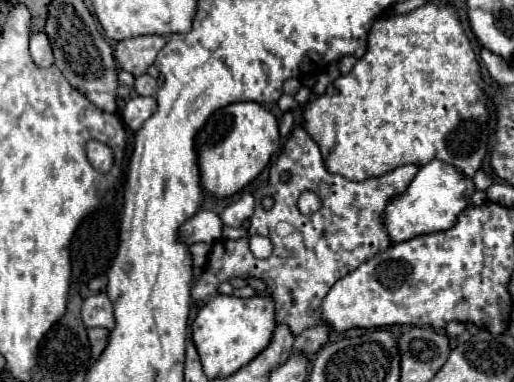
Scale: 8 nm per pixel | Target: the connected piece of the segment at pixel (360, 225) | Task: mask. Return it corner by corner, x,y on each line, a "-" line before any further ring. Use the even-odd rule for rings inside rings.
295,127
289,135
289,139
283,145
283,151
279,153
279,157
273,161
271,165
271,173
269,173
269,185
263,191
255,193
257,205
255,205
255,213
251,217
251,225
249,225
249,235
263,235
269,237
273,243
273,253
267,259
257,259
253,257
251,249
249,249
249,239
239,239
239,241
227,241
221,239
211,247
209,259
199,275
199,279
193,283
191,287
191,301
193,303
201,303
205,301
209,295
217,295
217,287
223,281
231,281
235,277
257,277
261,281
265,281
267,291
271,295
271,299
275,301
275,317
279,323
287,323
293,331
293,335
299,335
301,331
313,327
319,323
319,305
325,299
327,291
333,287
335,281
339,281
341,277
345,277
347,273
351,273
353,269
357,269
361,263
369,261
371,257
375,257
377,253
383,253
391,243
387,237
387,229
383,223
383,211
385,205
391,197
399,195
405,191
405,187
411,183
411,179
415,177
415,173
419,171
417,165
403,165
397,167
385,175
379,177
369,177
365,181
349,181
341,175
331,175
325,169
319,145
307,135
307,131
303,127
-
289,171
291,173
291,181
285,183
281,181
281,173
-
303,191
313,191
321,197
321,209
311,213
311,215
303,215
297,209
297,199
-
269,195
273,197
273,207
271,209
263,209
261,199

